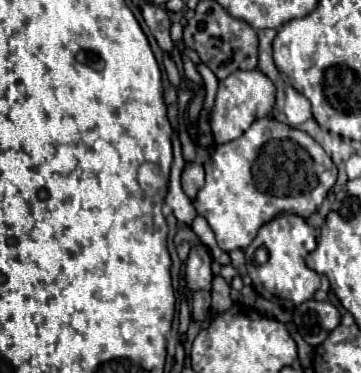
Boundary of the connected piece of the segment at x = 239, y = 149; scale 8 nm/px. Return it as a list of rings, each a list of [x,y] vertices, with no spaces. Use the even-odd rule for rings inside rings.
[[[272,116],[256,120],[238,140],[216,146],[204,162],[206,184],[194,200],[222,250],[246,248],[262,224],[280,212],[294,212],[310,218],[320,208],[336,182],[336,166],[324,148],[306,132],[290,128]]]

